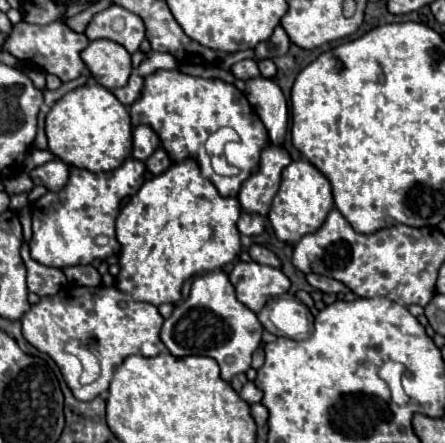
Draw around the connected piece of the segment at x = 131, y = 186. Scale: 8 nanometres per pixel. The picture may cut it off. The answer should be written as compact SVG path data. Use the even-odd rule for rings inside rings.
M129 157L113 171L91 173L87 169L71 167L69 181L61 191L47 191L31 207L33 237L29 243L31 259L47 267L71 267L89 265L95 259L107 259L119 253L119 241L115 239L115 219L119 215L119 203L127 195L135 195L143 185L145 165Z

